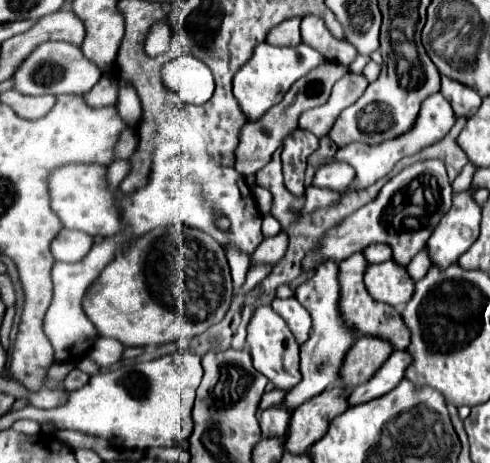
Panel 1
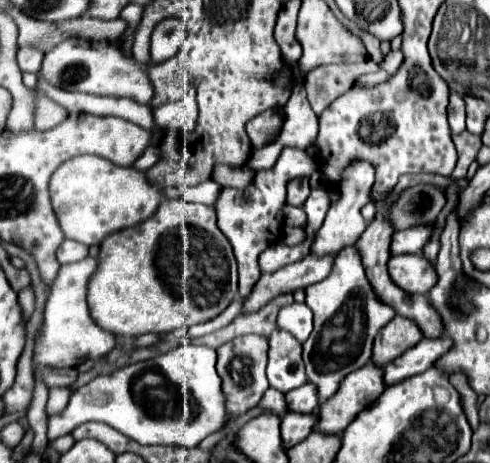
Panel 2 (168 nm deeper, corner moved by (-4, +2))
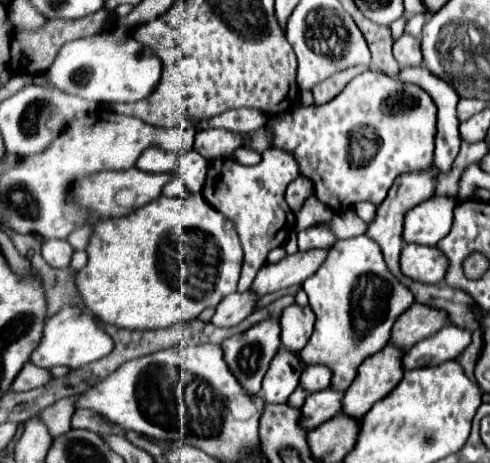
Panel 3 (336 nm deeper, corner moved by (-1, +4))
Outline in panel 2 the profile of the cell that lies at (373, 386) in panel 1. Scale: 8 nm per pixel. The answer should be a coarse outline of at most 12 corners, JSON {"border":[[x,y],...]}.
{"border":[[422,338],[384,368],[384,382],[426,372],[450,348],[450,338]]}

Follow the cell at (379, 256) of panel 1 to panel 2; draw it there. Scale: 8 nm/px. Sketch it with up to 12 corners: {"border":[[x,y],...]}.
{"border":[[434,224],[406,228],[392,238],[392,254],[418,254],[430,242]]}

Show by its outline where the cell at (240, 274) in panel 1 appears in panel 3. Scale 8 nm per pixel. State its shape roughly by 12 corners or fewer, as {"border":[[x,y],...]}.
{"border":[[281,148],[261,162],[209,164],[203,196],[233,222],[251,288],[295,214],[285,188],[299,162]]}

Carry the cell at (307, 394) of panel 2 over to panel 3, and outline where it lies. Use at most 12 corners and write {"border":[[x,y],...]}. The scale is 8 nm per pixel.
{"border":[[307,366],[299,386],[313,394],[325,390],[331,372],[323,366]]}

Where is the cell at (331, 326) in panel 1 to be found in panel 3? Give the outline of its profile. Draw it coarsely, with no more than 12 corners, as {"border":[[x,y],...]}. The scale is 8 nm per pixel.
{"border":[[367,236],[337,240],[303,290],[303,366],[345,392],[413,304]]}

